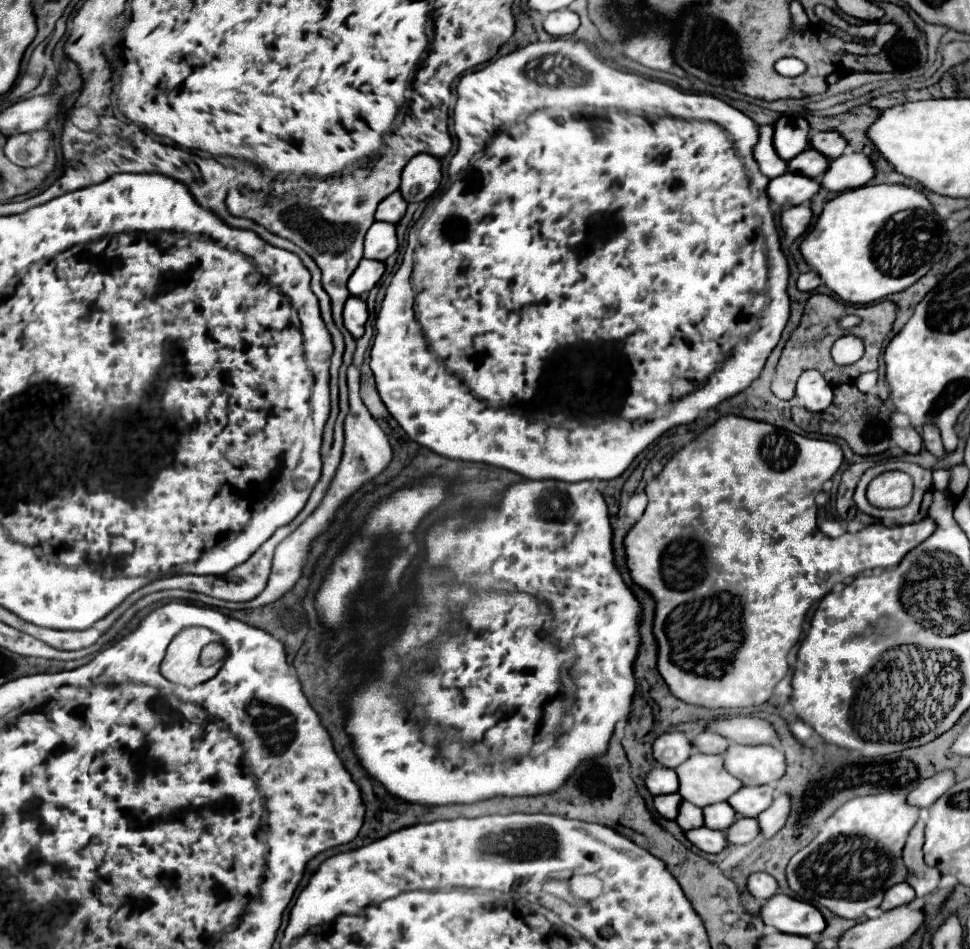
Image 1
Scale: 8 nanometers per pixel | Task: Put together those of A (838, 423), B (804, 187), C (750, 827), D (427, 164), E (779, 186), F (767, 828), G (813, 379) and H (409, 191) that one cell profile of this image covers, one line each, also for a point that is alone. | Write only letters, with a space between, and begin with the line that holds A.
A
B E
C
D H
F
G

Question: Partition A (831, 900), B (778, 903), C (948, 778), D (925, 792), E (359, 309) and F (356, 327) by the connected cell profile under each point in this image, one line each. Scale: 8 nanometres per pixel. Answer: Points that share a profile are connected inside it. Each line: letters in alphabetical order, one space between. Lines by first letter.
A
B
C D
E F

